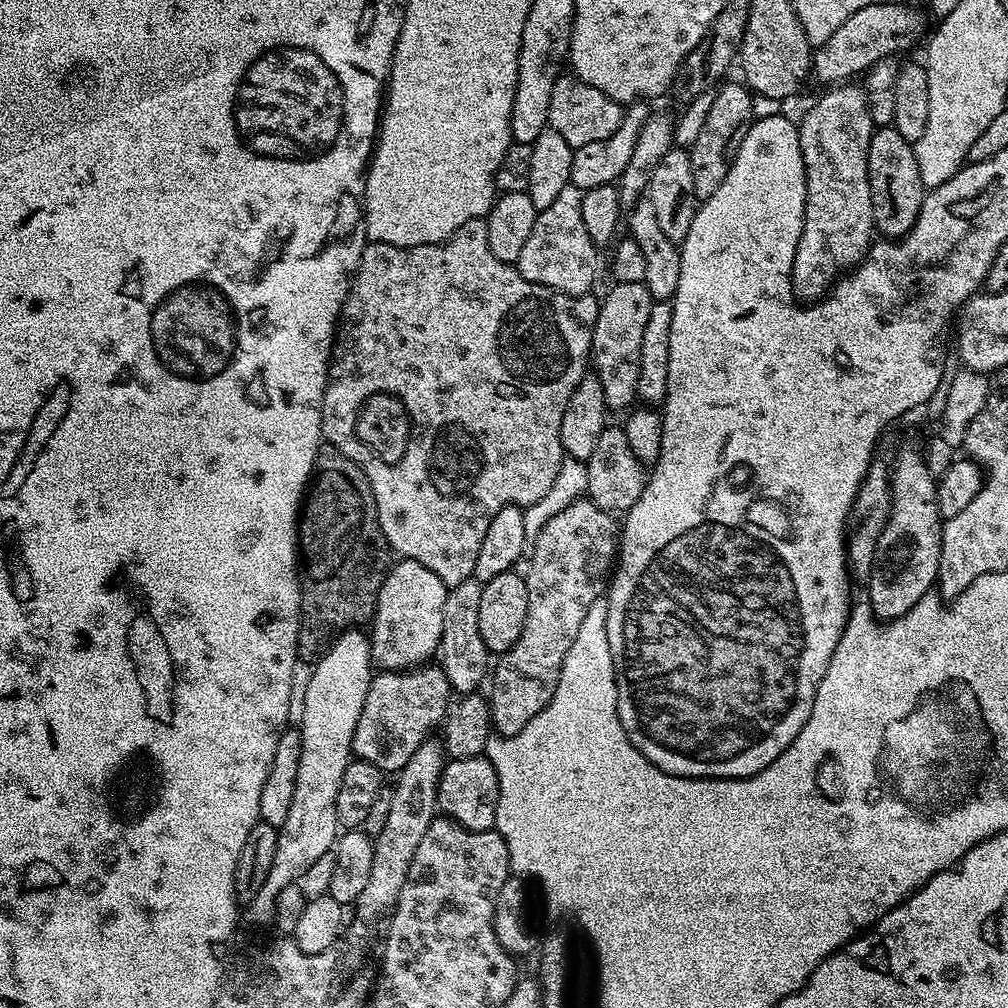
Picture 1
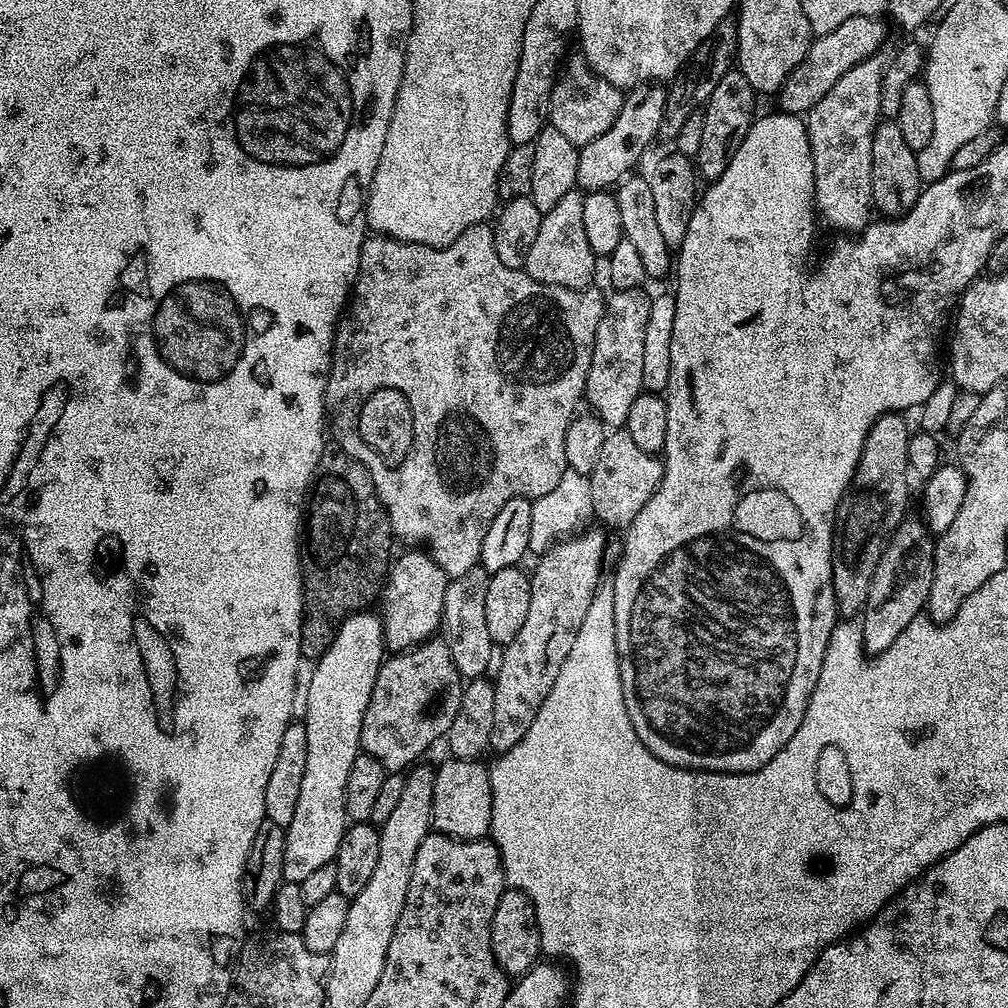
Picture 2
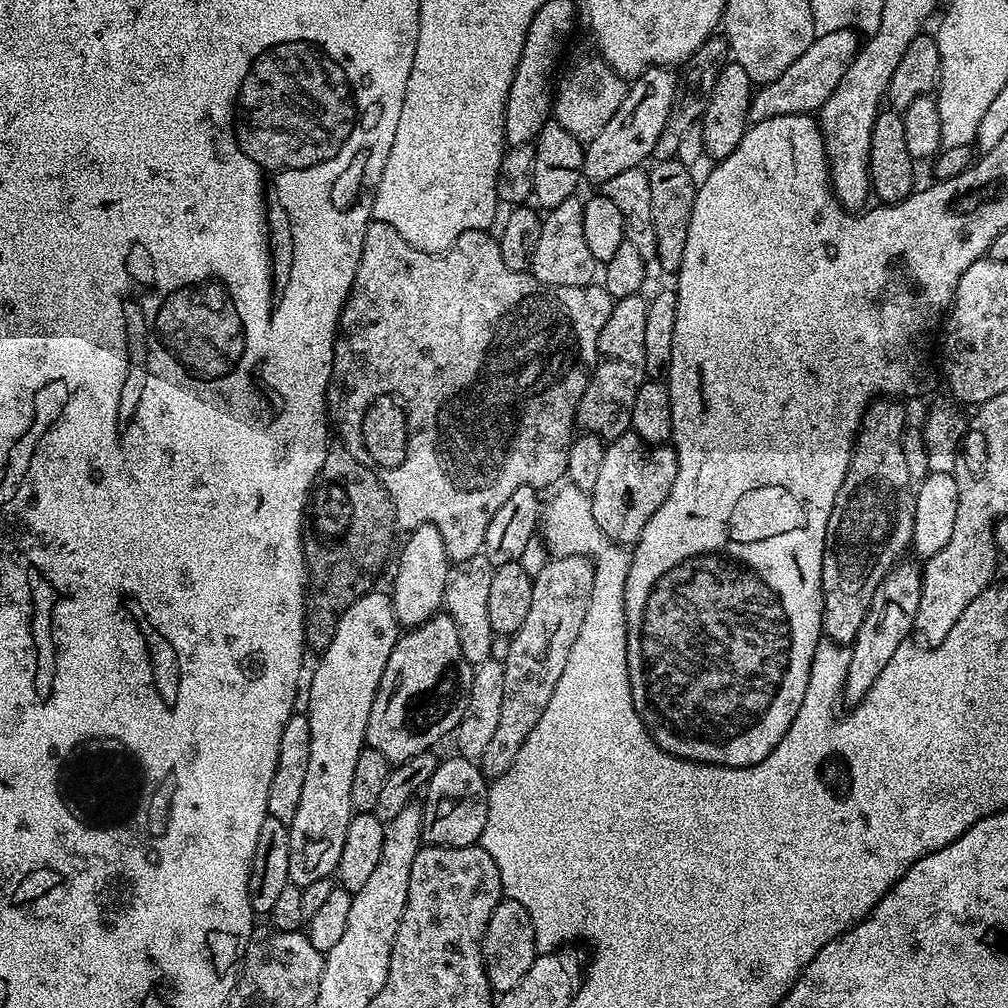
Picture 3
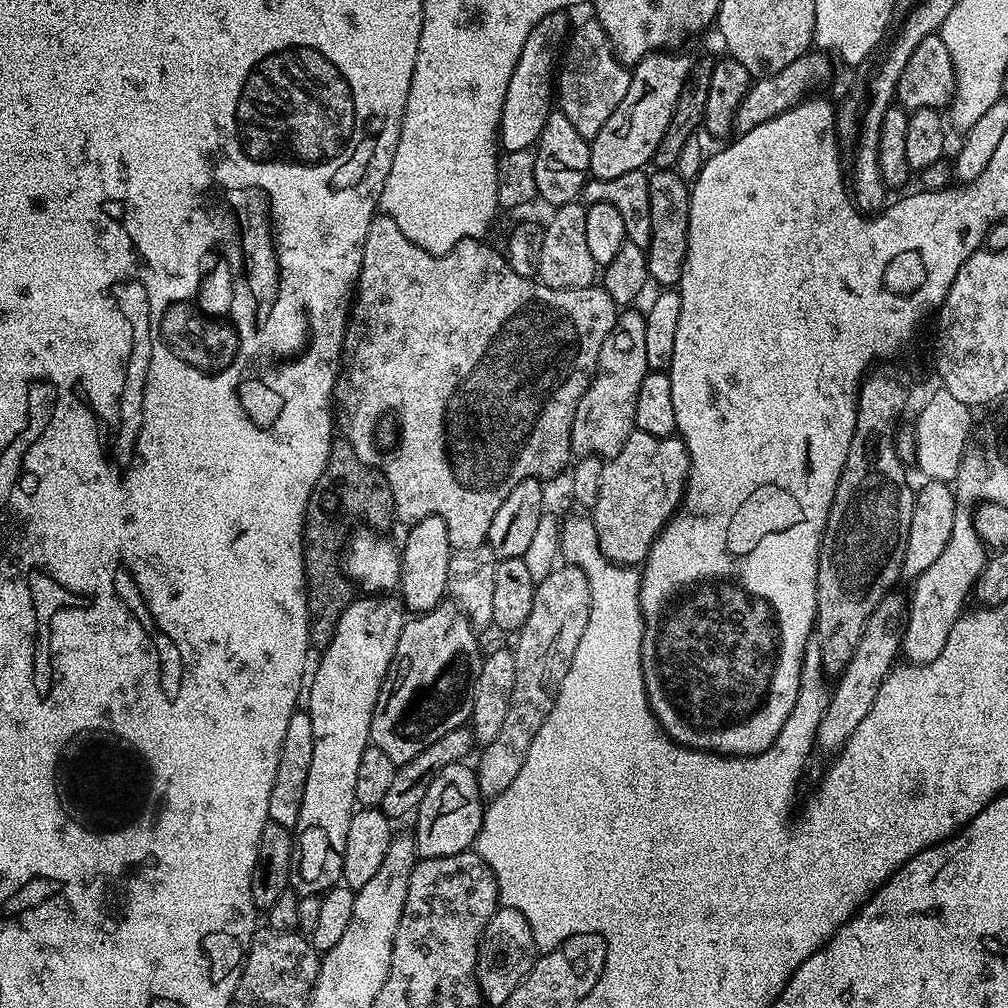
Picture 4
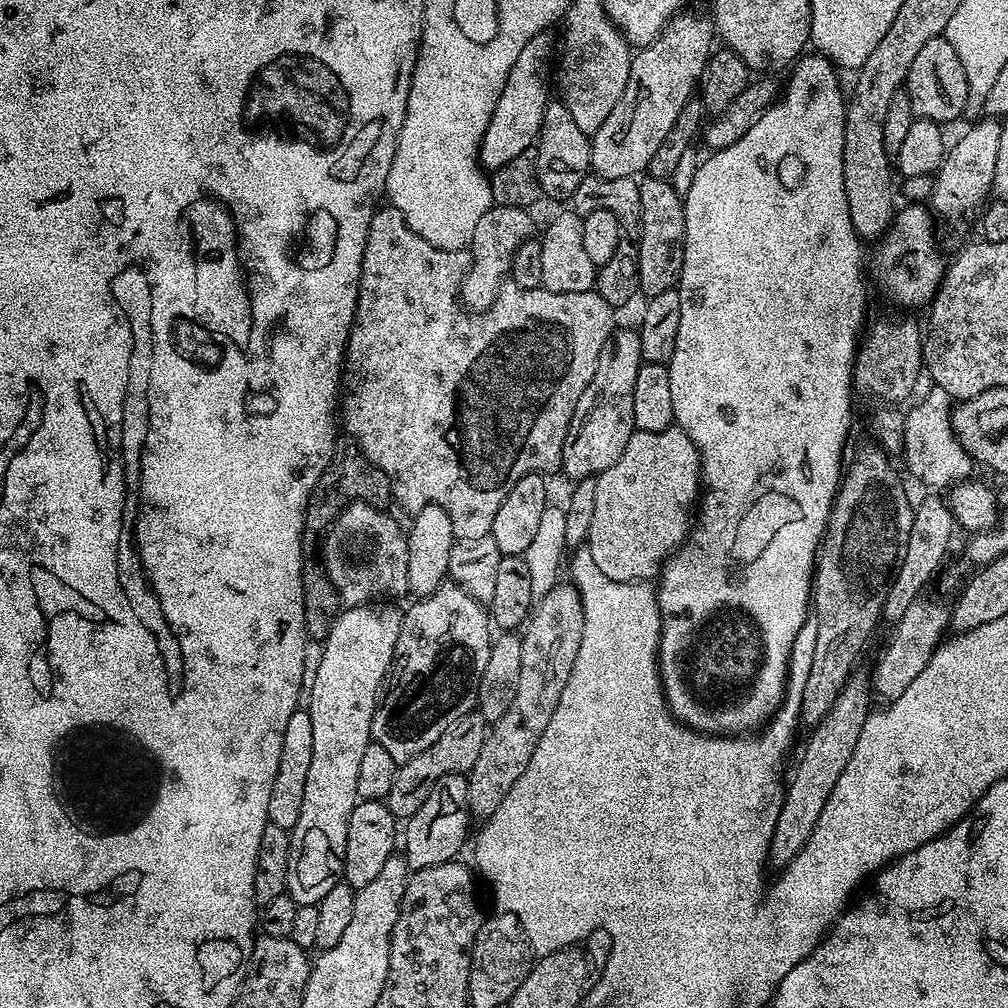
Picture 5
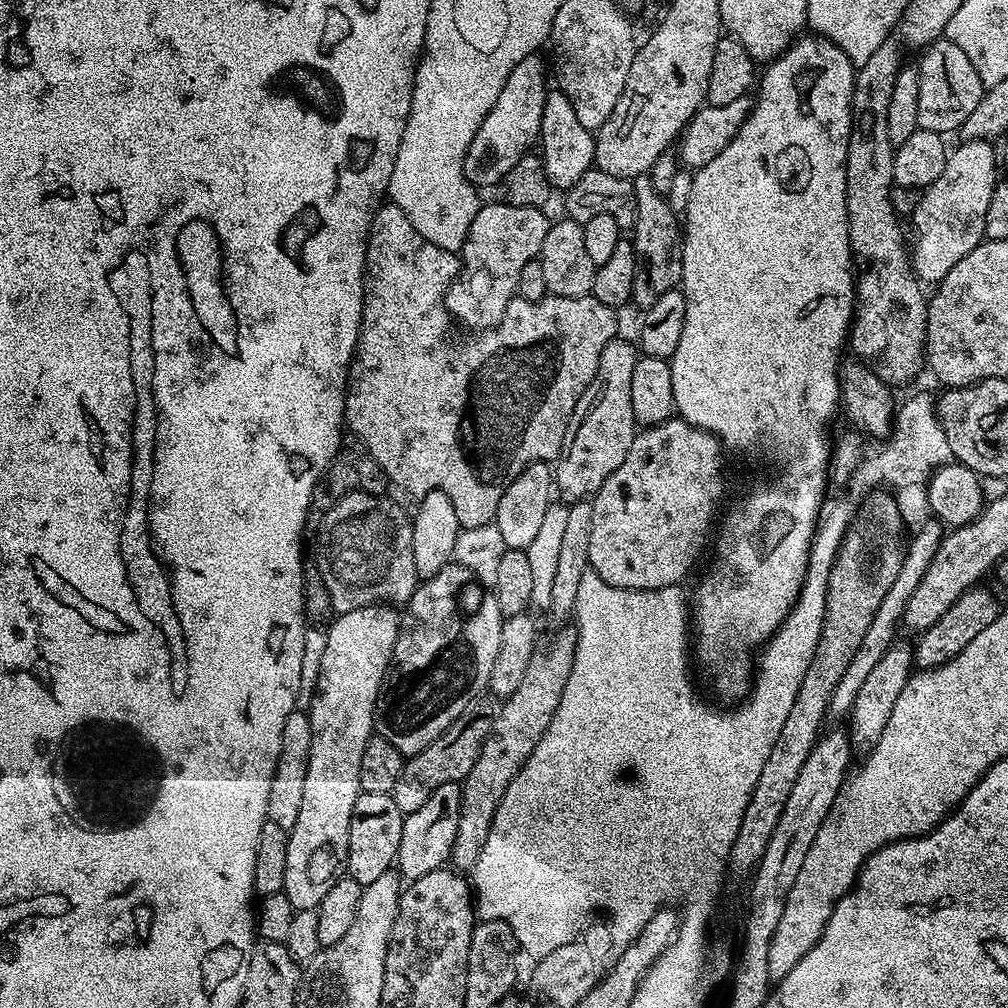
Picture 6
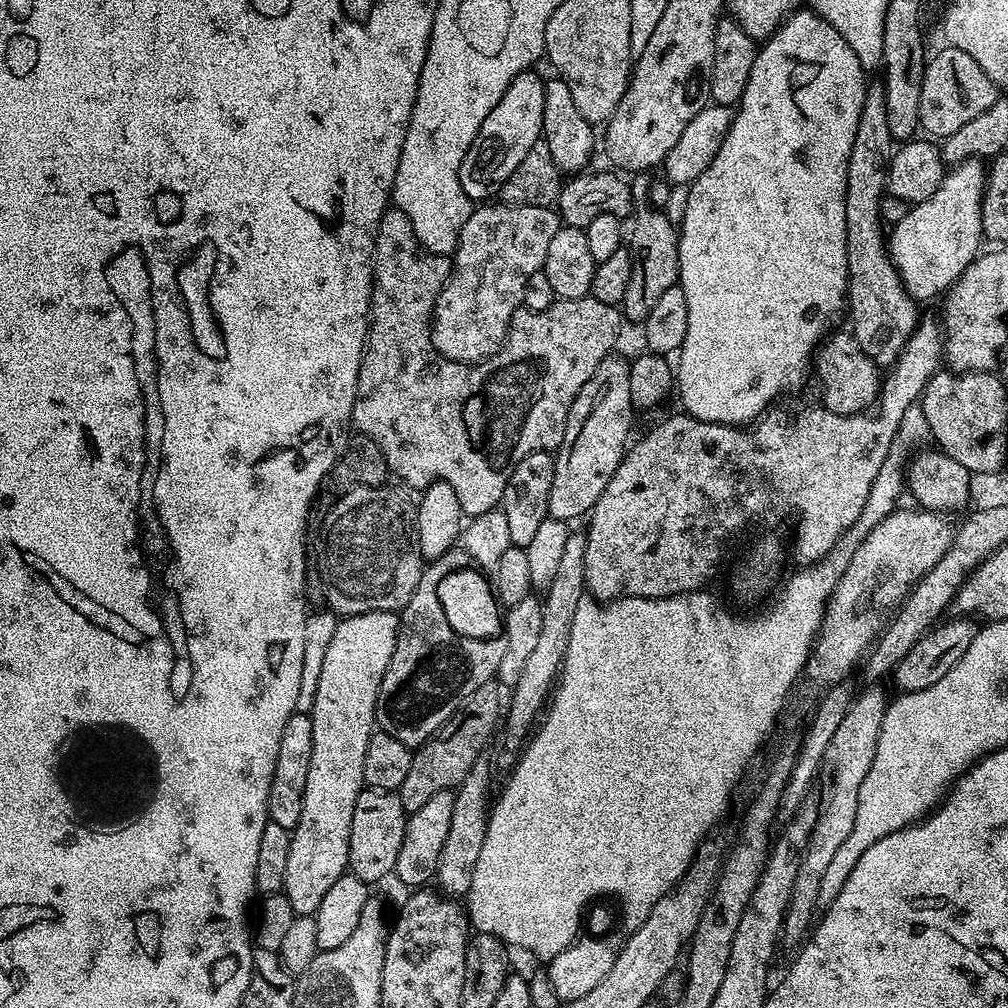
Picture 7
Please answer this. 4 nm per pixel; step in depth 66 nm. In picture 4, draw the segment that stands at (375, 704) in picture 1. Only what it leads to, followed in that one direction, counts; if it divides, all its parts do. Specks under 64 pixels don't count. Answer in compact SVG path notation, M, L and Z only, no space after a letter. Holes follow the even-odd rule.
M441 602L437 608L405 619L392 665L374 706L371 747L383 750L390 762L399 766L422 754L442 734L471 721L474 682L482 659L476 635L468 613L454 602Z

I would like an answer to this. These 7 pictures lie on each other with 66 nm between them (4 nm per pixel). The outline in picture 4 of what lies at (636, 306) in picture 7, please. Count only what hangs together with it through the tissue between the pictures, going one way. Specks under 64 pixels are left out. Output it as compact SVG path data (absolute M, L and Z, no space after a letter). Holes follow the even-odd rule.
M656 170L648 177L650 190L650 246L648 247L648 274L660 286L679 285L682 266L688 249L690 226L690 184L674 170Z

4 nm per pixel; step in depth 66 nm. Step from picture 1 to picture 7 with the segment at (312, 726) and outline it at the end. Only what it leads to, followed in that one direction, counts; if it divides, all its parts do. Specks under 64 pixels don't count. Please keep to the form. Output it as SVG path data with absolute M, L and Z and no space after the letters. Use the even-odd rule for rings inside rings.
M371 612L345 616L330 638L326 658L322 662L322 674L318 674L318 690L312 703L312 725L314 726L314 754L310 754L310 775L306 777L306 798L302 802L302 818L298 826L291 829L290 859L286 861L286 882L283 894L290 902L297 916L315 914L322 906L322 898L330 891L330 886L349 871L348 847L350 846L350 822L354 818L354 802L366 787L364 763L366 746L377 727L376 699L394 654L396 635L400 629L400 617L395 612Z

